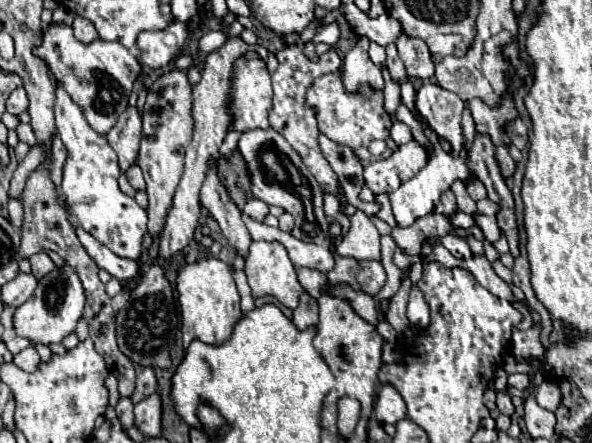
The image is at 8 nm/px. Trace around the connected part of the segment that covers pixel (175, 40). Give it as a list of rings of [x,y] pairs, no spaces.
[[[178,21],[170,23],[164,31],[144,31],[142,35],[138,35],[140,63],[150,69],[168,67],[172,59],[180,53],[186,35],[186,25]]]

